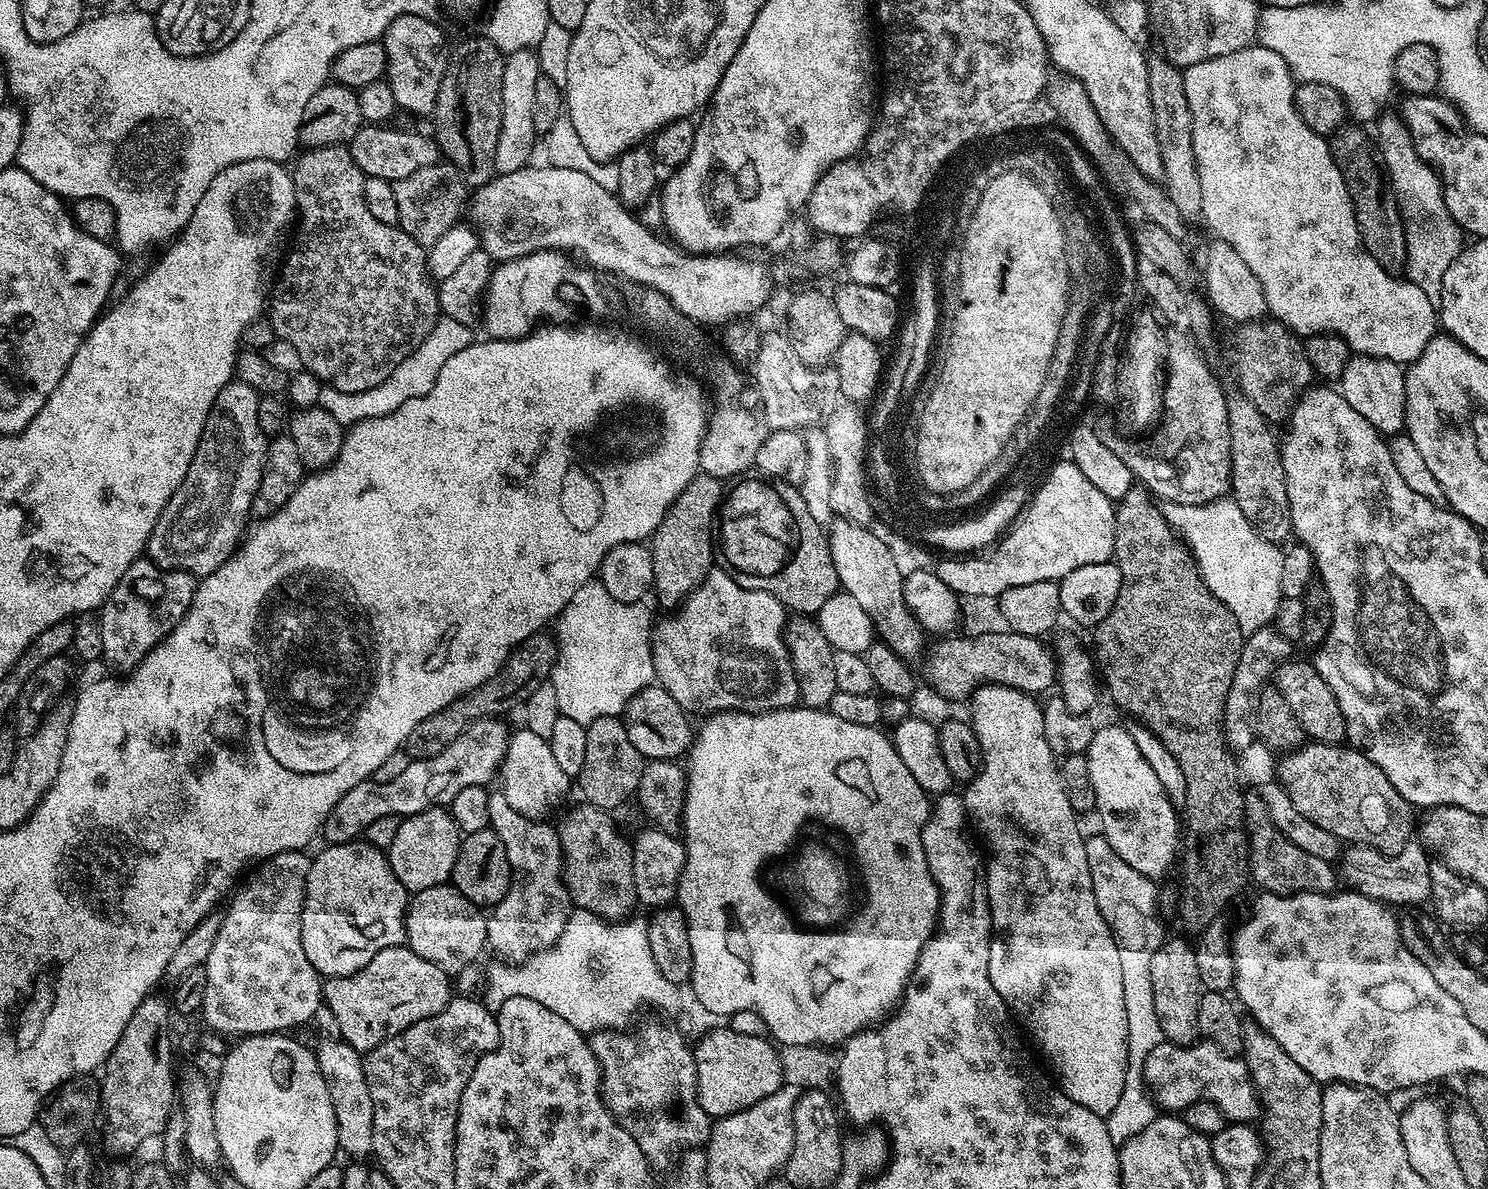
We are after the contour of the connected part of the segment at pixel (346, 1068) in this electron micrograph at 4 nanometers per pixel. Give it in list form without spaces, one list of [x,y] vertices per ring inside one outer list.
[[[324,1038],[319,1041],[320,1048],[315,1049],[316,1061],[320,1067],[322,1078],[326,1082],[326,1090],[330,1090],[330,1106],[334,1106],[336,1119],[336,1143],[339,1151],[348,1158],[371,1157],[372,1139],[374,1138],[374,1102],[370,1102],[370,1090],[366,1090],[366,1074],[364,1073],[364,1056],[355,1052],[349,1044],[339,1038]]]

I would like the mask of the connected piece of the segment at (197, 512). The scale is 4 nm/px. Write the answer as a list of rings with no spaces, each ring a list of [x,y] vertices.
[[[233,379],[231,384],[227,384],[221,390],[218,398],[214,398],[214,406],[206,418],[206,426],[202,430],[198,450],[194,450],[190,470],[186,470],[182,486],[178,486],[170,502],[166,502],[148,539],[147,559],[157,564],[159,568],[189,572],[191,576],[203,578],[218,570],[218,566],[225,564],[241,543],[246,532],[244,523],[250,520],[254,494],[264,473],[266,437],[262,426],[258,426],[260,397],[261,393],[255,392],[241,380]]]

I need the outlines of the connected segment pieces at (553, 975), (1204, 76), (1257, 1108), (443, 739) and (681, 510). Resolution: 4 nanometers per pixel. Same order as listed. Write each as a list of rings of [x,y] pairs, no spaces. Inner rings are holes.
[[[573,907],[568,914],[568,921],[562,930],[562,934],[558,938],[558,942],[552,947],[544,949],[543,952],[536,952],[528,957],[523,962],[513,963],[511,966],[500,966],[504,968],[496,968],[488,976],[488,989],[482,995],[482,1003],[484,1003],[492,1013],[497,1013],[502,1006],[502,1002],[506,1002],[506,998],[534,998],[534,1002],[542,1002],[542,1006],[546,1006],[546,1010],[554,1010],[554,1014],[566,1018],[566,1022],[570,1022],[570,1026],[574,1026],[580,1032],[591,1034],[593,1032],[603,1032],[605,1030],[624,1030],[629,1027],[628,1024],[636,1016],[636,1011],[639,1008],[644,1008],[649,1004],[652,1008],[670,1008],[677,1007],[677,985],[666,982],[666,977],[658,970],[657,963],[654,962],[654,953],[650,950],[650,938],[648,937],[648,922],[647,919],[629,918],[623,922],[609,922],[601,916],[590,914],[590,910],[582,910],[578,907]]]
[[[1249,46],[1234,54],[1191,64],[1189,68],[1183,69],[1183,74],[1186,102],[1190,102],[1190,110],[1194,118],[1194,158],[1198,162],[1198,182],[1202,182],[1200,216],[1208,223],[1209,230],[1213,232],[1211,235],[1234,246],[1234,250],[1238,250],[1238,258],[1243,258],[1246,266],[1250,266],[1254,278],[1258,278],[1258,282],[1262,284],[1262,294],[1266,298],[1271,319],[1278,320],[1282,324],[1286,320],[1296,320],[1295,335],[1301,338],[1332,333],[1342,337],[1353,353],[1385,356],[1401,366],[1415,362],[1422,354],[1422,350],[1432,341],[1433,336],[1437,335],[1438,316],[1434,306],[1430,298],[1426,298],[1426,294],[1422,294],[1422,290],[1418,290],[1418,286],[1414,286],[1411,280],[1397,278],[1393,273],[1382,270],[1382,266],[1378,266],[1378,262],[1374,262],[1374,258],[1370,258],[1370,254],[1364,249],[1344,176],[1334,162],[1329,141],[1325,137],[1314,134],[1314,130],[1306,126],[1300,111],[1296,109],[1296,84],[1282,55],[1261,46]]]
[[[1206,1039],[1188,1045],[1164,1041],[1154,1046],[1146,1058],[1144,1080],[1157,1105],[1168,1112],[1183,1112],[1200,1100],[1210,1100],[1231,1123],[1253,1123],[1262,1114],[1260,1098],[1243,1057],[1230,1056]]]
[[[541,630],[526,638],[523,644],[519,644],[508,655],[508,660],[500,668],[500,672],[494,678],[490,678],[482,686],[470,690],[465,696],[459,696],[454,702],[450,702],[438,714],[424,716],[414,730],[406,738],[403,751],[414,760],[429,760],[446,750],[458,734],[466,731],[475,720],[496,718],[500,712],[508,712],[511,708],[519,709],[538,690],[540,684],[545,683],[552,675],[552,667],[556,665],[556,637],[547,631]]]
[[[697,474],[678,494],[678,498],[668,507],[668,513],[650,537],[652,561],[654,562],[654,597],[664,608],[675,610],[684,603],[712,571],[714,561],[714,521],[718,509],[726,495],[721,477]]]

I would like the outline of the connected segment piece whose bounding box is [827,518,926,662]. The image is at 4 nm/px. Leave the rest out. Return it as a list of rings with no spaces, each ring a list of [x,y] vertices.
[[[833,519],[830,524],[830,531],[827,533],[830,554],[834,558],[834,570],[838,570],[840,588],[872,620],[875,635],[883,643],[894,650],[903,660],[912,662],[917,655],[925,651],[926,637],[925,629],[920,627],[913,614],[904,601],[904,577],[905,573],[900,572],[900,564],[892,553],[892,548],[880,536],[872,533],[871,527],[863,524],[855,524],[852,520]]]

